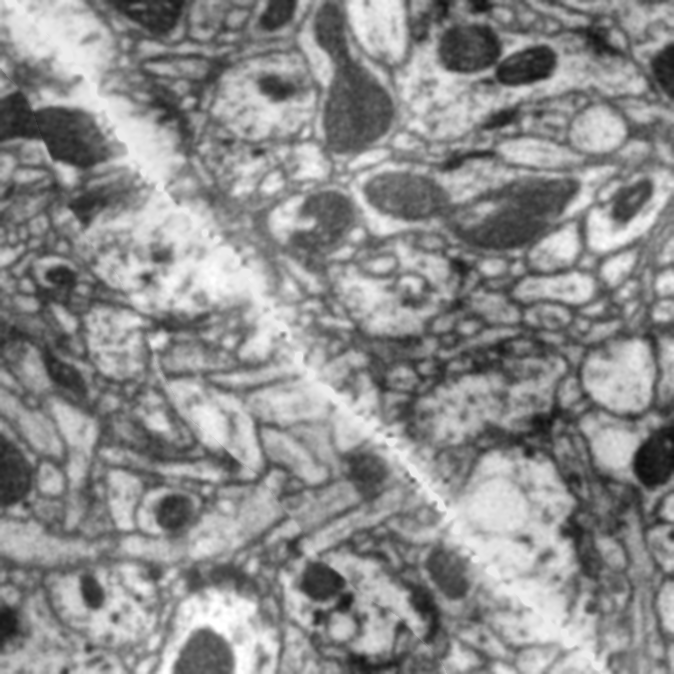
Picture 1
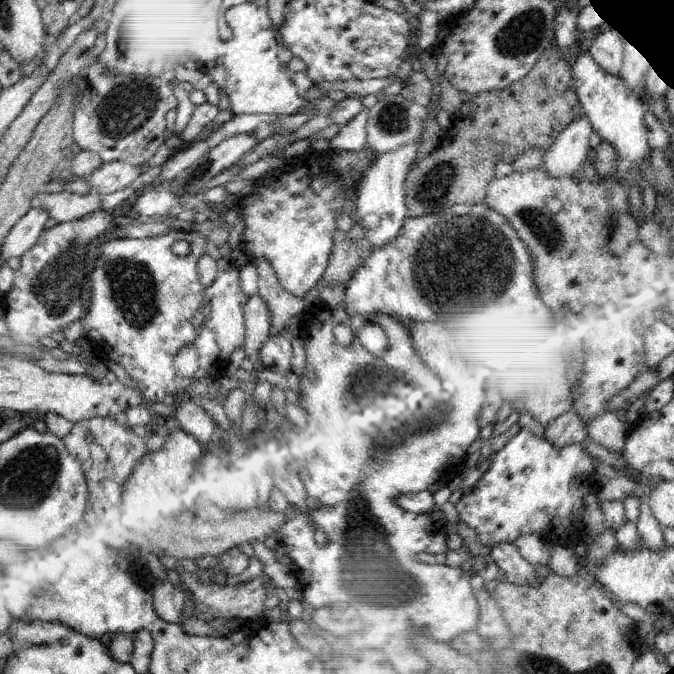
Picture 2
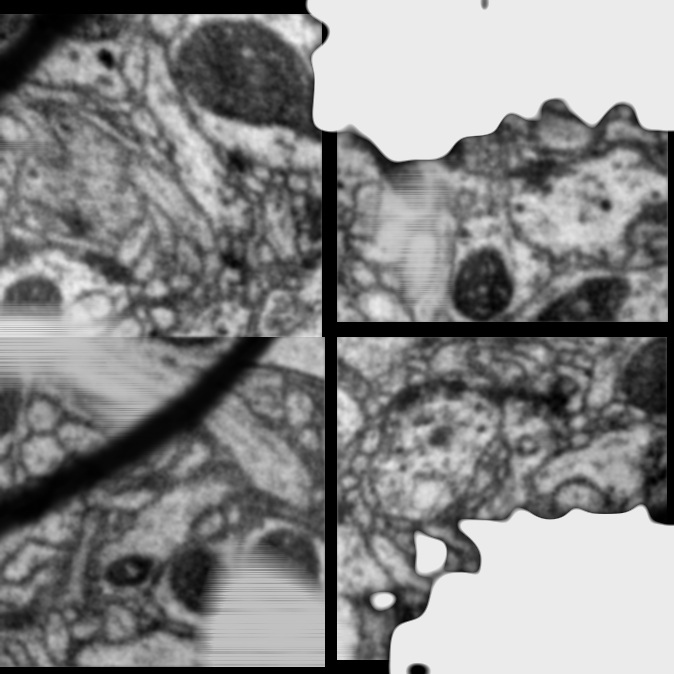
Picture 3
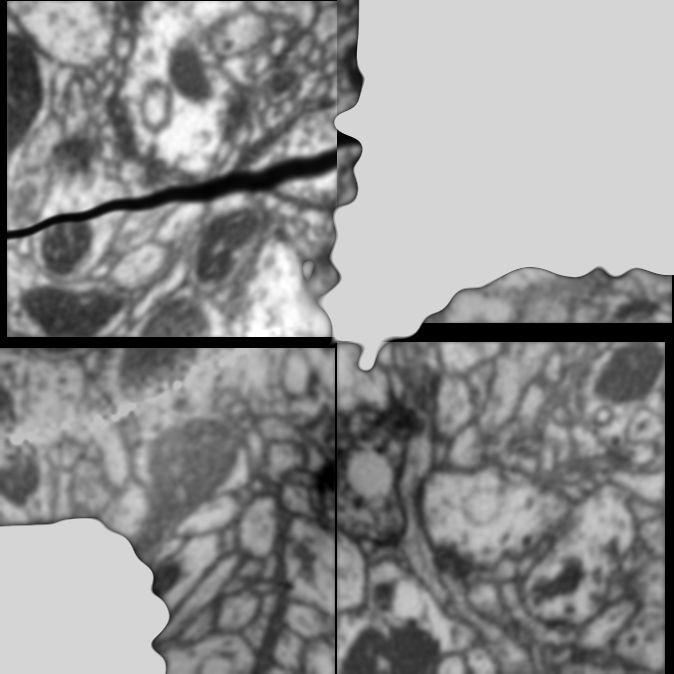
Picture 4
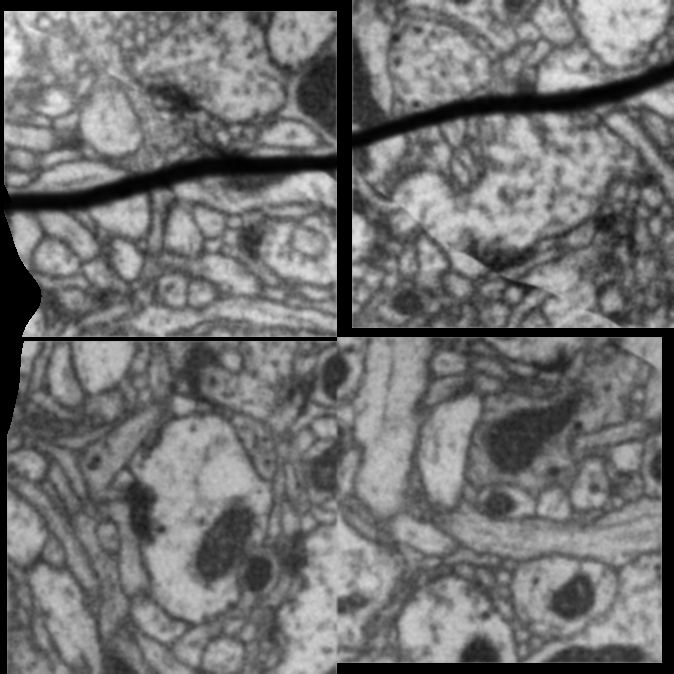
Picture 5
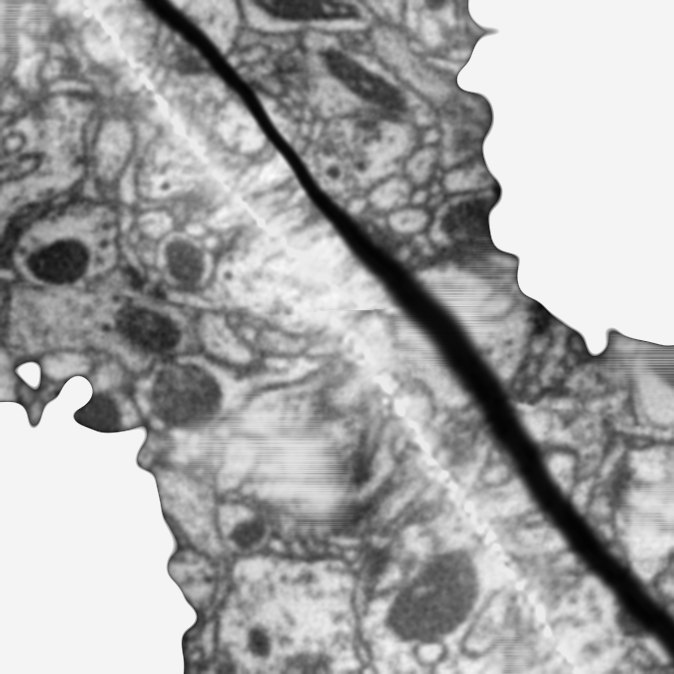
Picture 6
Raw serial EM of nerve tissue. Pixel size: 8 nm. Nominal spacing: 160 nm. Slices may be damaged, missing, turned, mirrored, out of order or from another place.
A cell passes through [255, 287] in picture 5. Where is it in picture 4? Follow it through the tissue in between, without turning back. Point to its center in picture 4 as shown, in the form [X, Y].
[259, 529]

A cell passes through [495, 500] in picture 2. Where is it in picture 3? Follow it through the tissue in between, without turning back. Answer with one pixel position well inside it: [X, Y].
[200, 174]

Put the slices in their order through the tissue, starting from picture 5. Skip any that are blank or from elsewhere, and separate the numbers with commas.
5, 1, 4, 6, 2, 3

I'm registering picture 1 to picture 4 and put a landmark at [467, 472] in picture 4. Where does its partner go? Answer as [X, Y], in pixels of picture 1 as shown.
[471, 474]

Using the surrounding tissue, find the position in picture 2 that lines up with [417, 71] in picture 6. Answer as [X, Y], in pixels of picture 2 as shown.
[66, 99]

